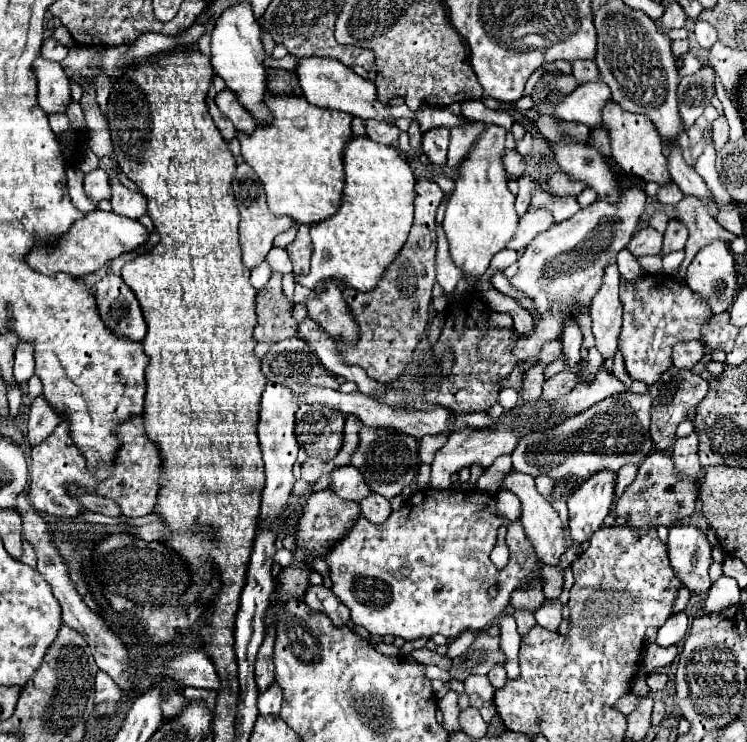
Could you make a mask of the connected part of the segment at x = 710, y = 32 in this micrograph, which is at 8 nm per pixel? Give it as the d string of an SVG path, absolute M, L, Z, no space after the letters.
M709 22L695 24L695 38L703 48L711 48L717 42L717 30Z

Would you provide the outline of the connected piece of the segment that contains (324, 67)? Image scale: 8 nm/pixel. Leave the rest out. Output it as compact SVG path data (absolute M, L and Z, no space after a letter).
M301 58L299 66L297 66L297 76L299 76L299 84L303 88L303 96L313 106L333 108L333 110L347 112L351 116L373 118L373 120L381 120L387 124L395 124L395 120L399 120L399 118L413 118L413 112L409 110L407 104L389 106L389 104L379 102L377 88L371 80L357 76L351 68L347 68L345 64L341 64L333 58Z

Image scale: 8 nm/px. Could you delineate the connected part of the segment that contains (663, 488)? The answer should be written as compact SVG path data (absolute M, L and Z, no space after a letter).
M653 452L639 466L635 482L625 490L625 494L615 504L613 514L625 516L633 528L647 530L649 526L669 526L677 520L683 520L695 512L695 502L699 496L699 482L689 482L689 478L677 478L673 460L665 452Z

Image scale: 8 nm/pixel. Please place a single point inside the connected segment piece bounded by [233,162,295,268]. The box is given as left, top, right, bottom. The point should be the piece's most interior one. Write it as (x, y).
(258, 227)

